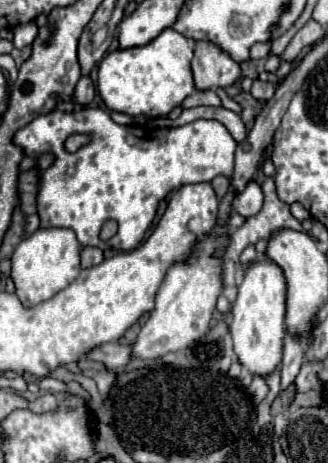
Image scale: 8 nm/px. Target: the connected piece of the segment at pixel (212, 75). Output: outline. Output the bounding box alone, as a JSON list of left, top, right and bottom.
[192,40,240,90]

